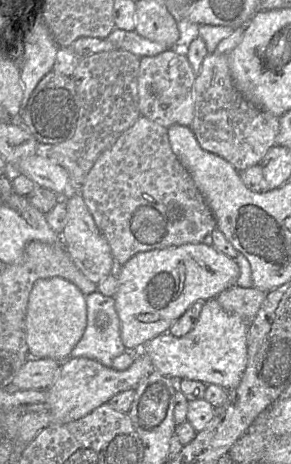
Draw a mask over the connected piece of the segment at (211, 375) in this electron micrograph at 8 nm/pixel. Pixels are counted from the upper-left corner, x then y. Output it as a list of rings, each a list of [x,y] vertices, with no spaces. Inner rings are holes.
[[[213,298],[204,302],[195,326],[186,335],[175,337],[165,332],[147,341],[136,352],[148,355],[153,369],[164,376],[214,384],[230,390],[239,385],[247,365],[249,324],[240,316],[223,310]]]

